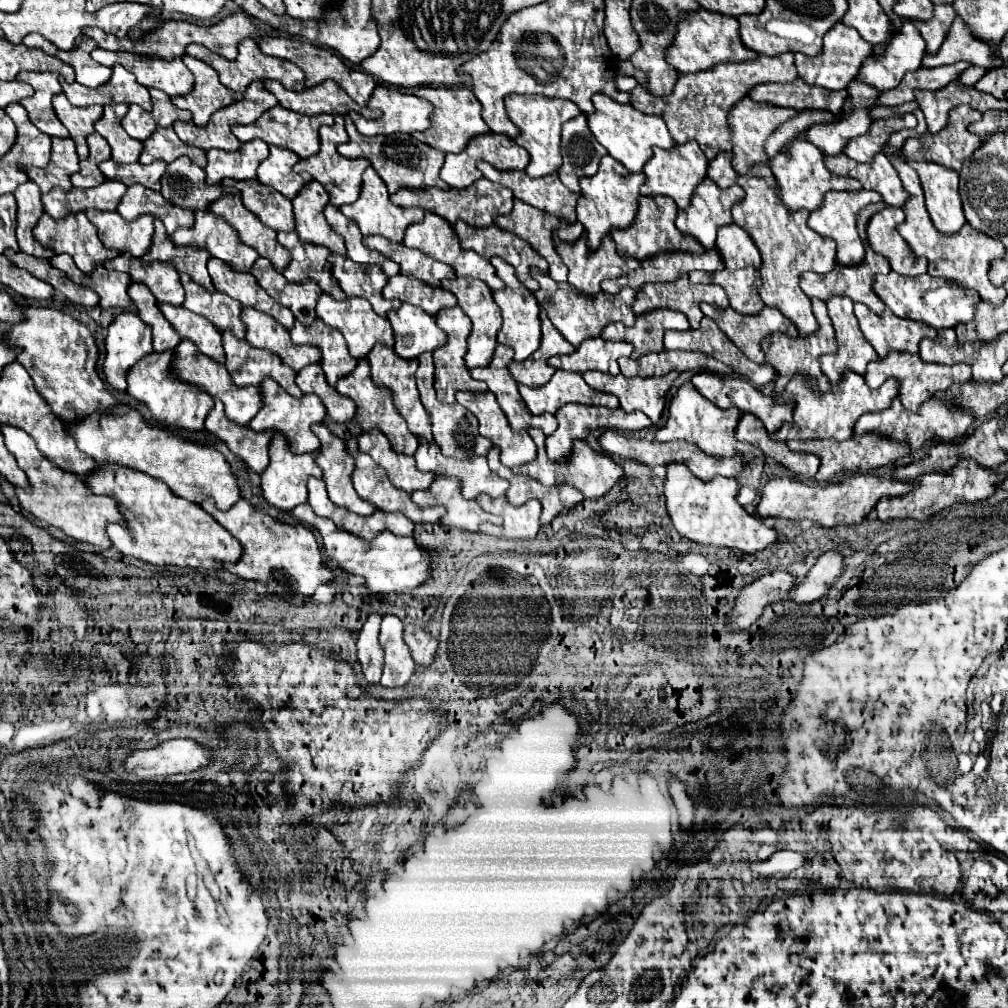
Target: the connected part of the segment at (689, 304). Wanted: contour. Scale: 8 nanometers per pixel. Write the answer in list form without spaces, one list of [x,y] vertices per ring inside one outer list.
[[[682,274],[678,280],[674,282],[648,282],[644,284],[634,298],[632,310],[634,314],[644,314],[644,312],[636,312],[640,306],[650,306],[650,310],[658,310],[658,308],[670,308],[670,310],[678,310],[682,314],[686,314],[688,322],[692,328],[700,326],[702,320],[702,310],[700,310],[700,302],[702,302],[702,286],[692,284],[688,280],[686,274]]]

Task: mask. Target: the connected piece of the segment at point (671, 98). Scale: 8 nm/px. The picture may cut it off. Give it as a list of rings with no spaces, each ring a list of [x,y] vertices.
[[[788,52],[788,54],[780,54],[776,58],[772,56],[758,56],[754,62],[728,62],[728,64],[720,64],[720,66],[714,66],[712,70],[704,70],[700,74],[680,74],[678,76],[678,82],[676,82],[676,88],[672,90],[672,94],[668,96],[654,96],[650,94],[648,90],[642,90],[640,86],[636,90],[630,92],[630,104],[634,108],[638,108],[640,112],[644,114],[656,114],[660,116],[666,124],[668,124],[668,130],[674,138],[676,144],[684,144],[688,140],[696,140],[702,148],[702,152],[706,154],[708,162],[712,162],[716,158],[718,152],[730,152],[732,146],[730,146],[730,128],[728,128],[728,112],[730,108],[734,106],[736,100],[744,98],[748,94],[748,90],[756,84],[762,84],[762,82],[790,82],[798,76],[796,72],[796,66],[794,66],[794,54]]]

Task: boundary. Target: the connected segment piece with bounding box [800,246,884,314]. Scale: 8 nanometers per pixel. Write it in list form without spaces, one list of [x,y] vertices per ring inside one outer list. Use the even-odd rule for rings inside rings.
[[[866,246],[868,254],[862,264],[856,266],[840,266],[836,264],[828,274],[804,272],[800,276],[800,288],[808,298],[828,300],[830,296],[850,296],[854,302],[864,302],[872,312],[880,314],[884,310],[884,302],[872,292],[872,276],[874,276],[874,252]]]

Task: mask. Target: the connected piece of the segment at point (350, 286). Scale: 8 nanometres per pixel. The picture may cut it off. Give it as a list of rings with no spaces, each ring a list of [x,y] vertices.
[[[330,256],[334,266],[334,276],[340,282],[346,296],[360,296],[366,298],[374,312],[386,316],[388,310],[396,310],[400,302],[386,300],[382,296],[382,288],[388,284],[388,276],[382,272],[380,266],[374,264],[358,264],[346,256]]]

